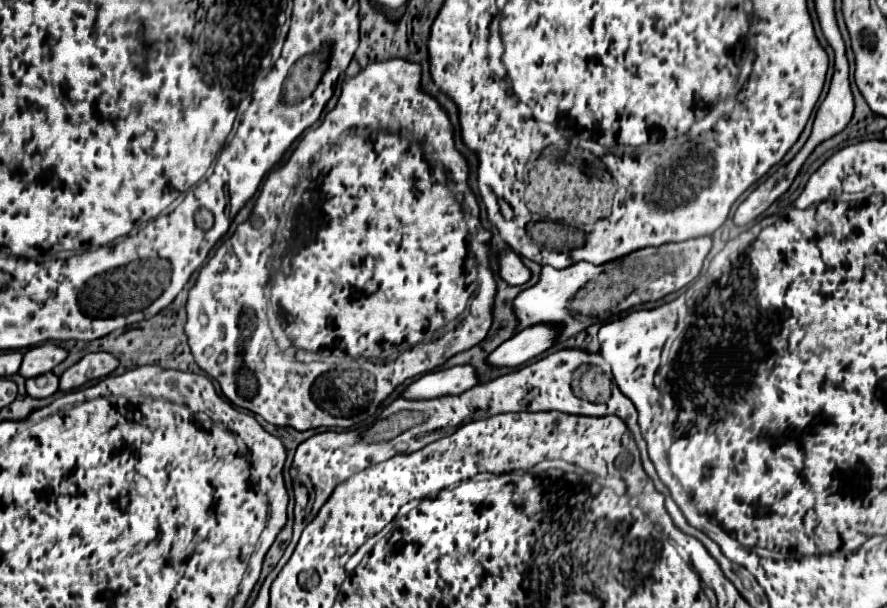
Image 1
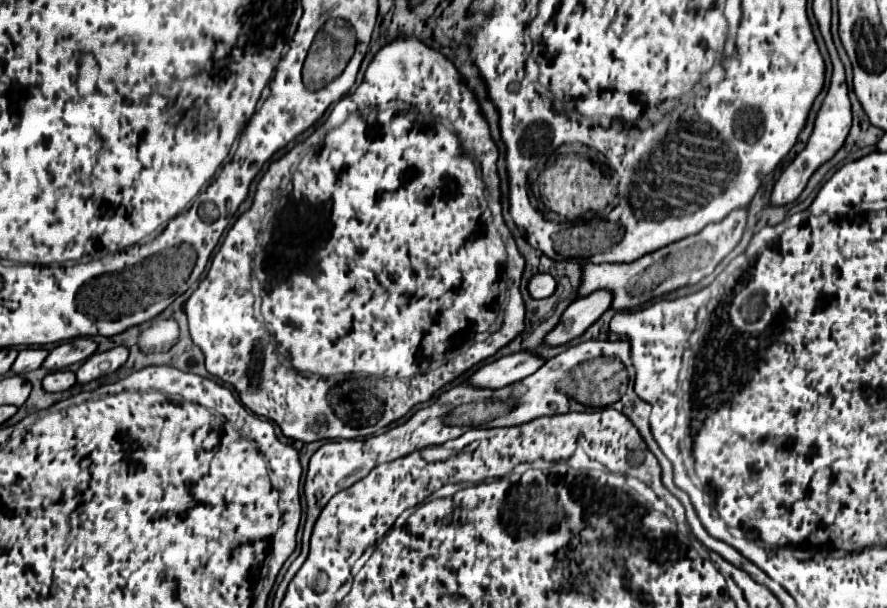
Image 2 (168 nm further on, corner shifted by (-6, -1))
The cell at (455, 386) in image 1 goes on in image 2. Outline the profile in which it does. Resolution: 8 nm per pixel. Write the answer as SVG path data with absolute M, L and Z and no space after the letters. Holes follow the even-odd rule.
M514 353L480 365L470 375L466 375L462 383L472 387L482 387L482 389L498 389L532 375L542 363L544 361L538 359L536 355Z

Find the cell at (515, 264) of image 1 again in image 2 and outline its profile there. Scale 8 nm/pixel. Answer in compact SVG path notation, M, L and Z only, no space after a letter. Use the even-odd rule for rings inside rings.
M536 273L528 281L528 293L534 299L548 297L548 295L554 293L554 289L556 289L556 281L554 281L554 277L550 273Z

